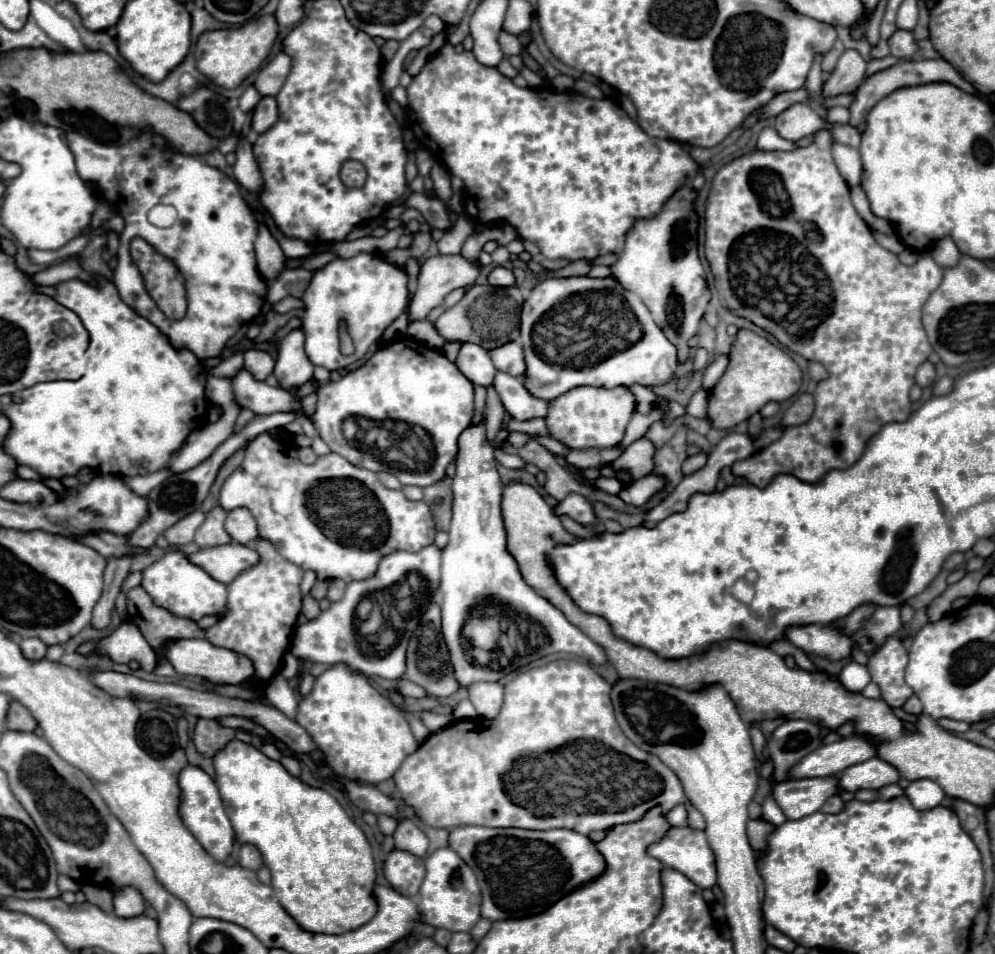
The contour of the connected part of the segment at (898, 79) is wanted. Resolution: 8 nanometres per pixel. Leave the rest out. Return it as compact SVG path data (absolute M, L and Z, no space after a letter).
M941 57L939 59L915 59L915 61L899 61L897 65L893 65L893 67L889 67L889 69L883 69L883 71L877 71L877 73L873 73L873 75L869 75L863 83L861 83L861 87L855 91L855 99L853 99L853 103L849 105L849 113L851 113L851 119L849 119L849 125L851 127L857 127L857 129L865 129L865 119L867 119L867 113L877 105L877 101L881 101L883 97L887 97L889 93L893 93L895 89L901 89L901 87L911 87L911 85L921 85L921 83L933 83L933 81L945 81L945 83L951 83L951 85L957 85L959 89L963 89L963 91L967 91L967 93L975 93L975 95L979 95L977 91L975 91L975 87L971 85L971 83L967 83L963 77L959 77L959 73L947 63L947 61L943 61Z

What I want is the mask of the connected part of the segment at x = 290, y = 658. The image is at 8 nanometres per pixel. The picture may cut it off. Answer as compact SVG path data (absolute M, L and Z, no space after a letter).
M287 653L287 655L285 655L285 659L283 659L281 675L283 675L283 677L287 677L287 679L291 679L291 677L295 677L295 675L297 675L297 671L299 671L299 659L297 659L295 655Z

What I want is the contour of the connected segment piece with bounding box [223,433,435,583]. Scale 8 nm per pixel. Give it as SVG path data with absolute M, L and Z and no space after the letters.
M267 433L249 443L243 463L223 483L223 509L231 511L235 507L247 507L257 519L259 535L269 539L289 563L313 571L317 581L343 579L351 583L369 579L385 555L397 549L419 551L435 539L435 521L425 501L409 501L403 491L383 487L377 473L355 467L337 453L323 455L313 465L303 465L297 459L295 445L281 443Z

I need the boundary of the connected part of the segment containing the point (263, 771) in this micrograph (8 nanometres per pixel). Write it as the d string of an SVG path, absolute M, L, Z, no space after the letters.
M229 741L225 749L221 749L215 757L213 757L213 765L215 765L215 773L217 773L217 787L219 787L219 793L221 793L221 799L223 799L223 805L225 805L225 811L231 819L231 825L235 829L235 835L237 835L237 841L239 843L249 843L249 845L255 845L259 849L259 853L263 855L263 861L265 865L269 867L271 871L271 887L275 889L275 897L277 901L283 905L283 909L287 909L287 913L303 927L307 929L309 933L347 933L347 931L355 931L359 929L361 925L365 925L367 921L371 921L371 917L375 915L375 909L377 909L377 901L373 897L373 889L375 889L375 861L373 861L373 853L371 853L371 847L369 847L369 841L365 837L365 833L349 819L349 815L343 811L343 807L335 801L335 797L331 797L327 791L323 789L313 789L309 785L305 785L301 779L289 775L281 763L277 761L271 761L267 759L259 749L255 749L253 745L247 745L243 741Z

